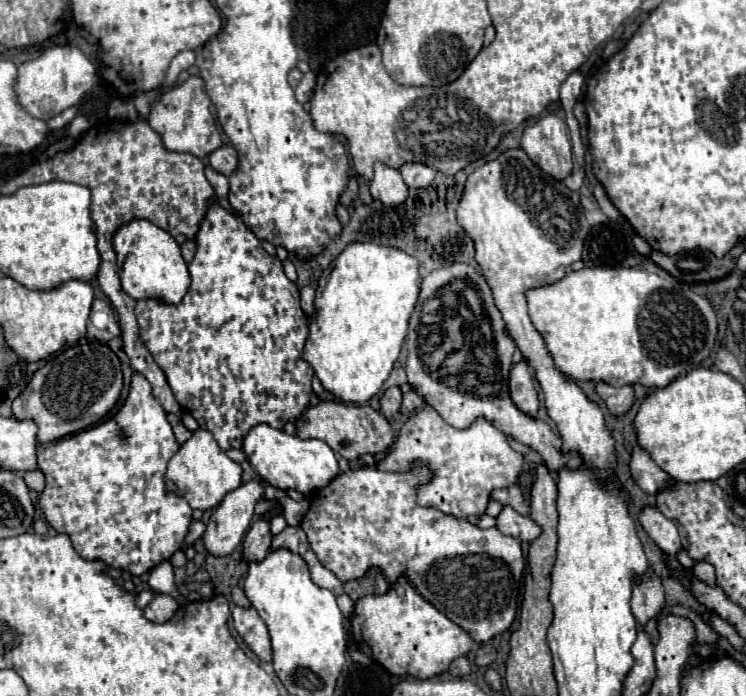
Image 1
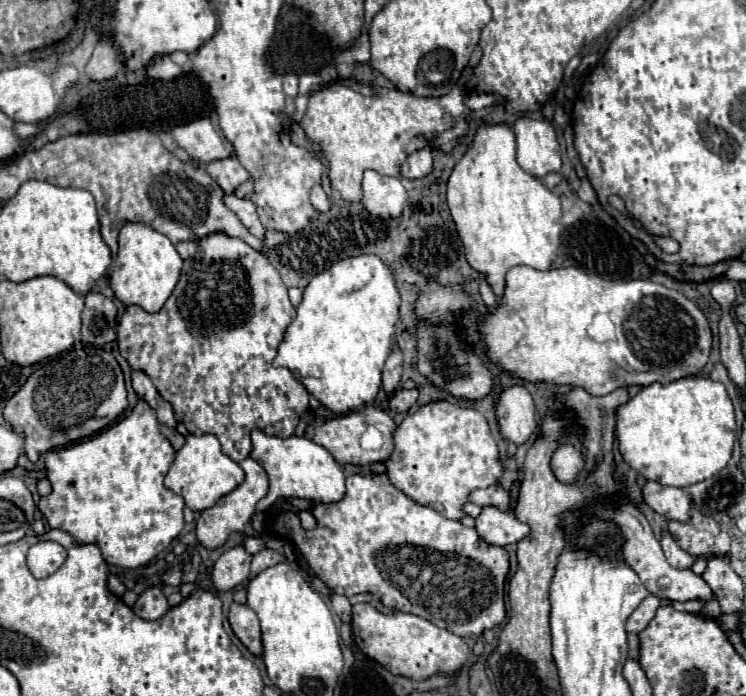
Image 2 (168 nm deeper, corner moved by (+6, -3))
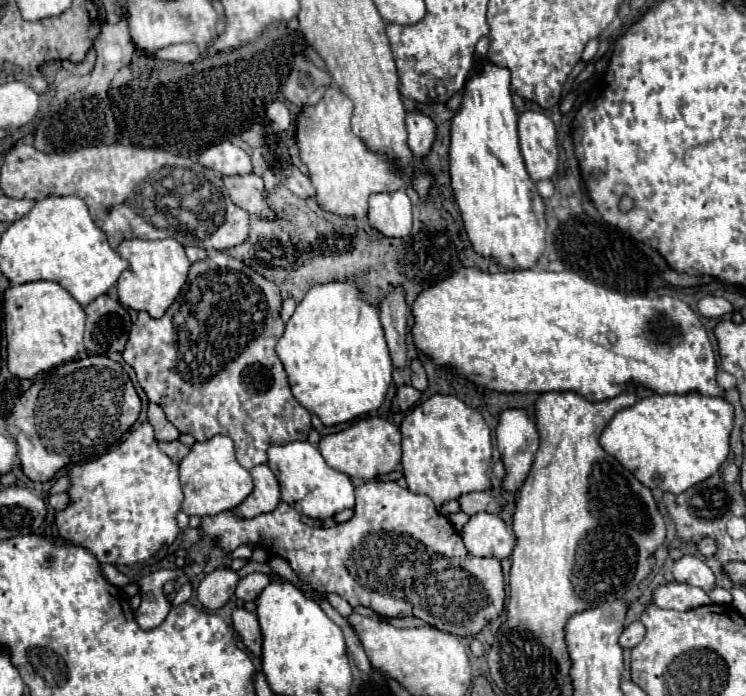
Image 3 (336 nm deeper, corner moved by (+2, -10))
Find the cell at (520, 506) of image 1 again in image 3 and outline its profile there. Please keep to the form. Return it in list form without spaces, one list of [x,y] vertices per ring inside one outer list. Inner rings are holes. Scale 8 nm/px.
[[[490,492],[464,494],[464,496],[460,496],[460,506],[462,506],[462,512],[466,512],[468,516],[478,514],[478,512],[500,514],[500,502]]]

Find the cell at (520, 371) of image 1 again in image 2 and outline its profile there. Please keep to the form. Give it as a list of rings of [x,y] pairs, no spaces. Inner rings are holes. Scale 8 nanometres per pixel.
[[[514,385],[500,395],[496,403],[496,417],[500,435],[514,445],[526,443],[538,429],[534,401],[522,385]]]

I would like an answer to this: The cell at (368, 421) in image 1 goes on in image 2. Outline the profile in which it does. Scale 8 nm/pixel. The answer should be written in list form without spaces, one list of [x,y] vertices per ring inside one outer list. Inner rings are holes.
[[[362,407],[358,411],[352,411],[352,413],[346,413],[346,415],[338,415],[338,417],[330,417],[330,419],[316,419],[308,429],[306,429],[306,437],[312,439],[314,443],[322,445],[328,453],[334,455],[334,459],[340,463],[340,465],[346,465],[346,463],[352,463],[352,465],[366,465],[366,463],[376,463],[376,461],[386,461],[390,455],[392,455],[392,435],[394,435],[394,421],[390,419],[390,415],[382,409],[376,409],[376,407]],[[368,427],[376,427],[380,433],[382,433],[382,447],[376,449],[376,451],[368,451],[368,449],[362,449],[360,445],[360,439],[362,435],[366,433]]]

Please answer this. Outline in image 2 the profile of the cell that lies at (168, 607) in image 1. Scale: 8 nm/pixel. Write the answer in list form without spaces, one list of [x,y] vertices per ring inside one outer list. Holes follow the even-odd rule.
[[[148,587],[140,597],[138,601],[134,603],[134,613],[146,621],[156,621],[160,619],[168,609],[168,601],[164,597],[164,593],[160,591],[160,587]]]

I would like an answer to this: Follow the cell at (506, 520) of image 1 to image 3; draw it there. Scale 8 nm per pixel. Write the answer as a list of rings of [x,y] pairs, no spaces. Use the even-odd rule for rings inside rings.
[[[480,512],[470,516],[468,524],[460,530],[470,554],[508,558],[516,548],[516,536],[506,528],[504,520],[496,514]]]

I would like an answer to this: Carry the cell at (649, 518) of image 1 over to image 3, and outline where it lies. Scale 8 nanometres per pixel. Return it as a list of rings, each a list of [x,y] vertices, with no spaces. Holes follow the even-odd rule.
[[[686,554],[680,560],[676,560],[672,566],[672,576],[676,582],[698,586],[706,592],[716,586],[716,576],[714,576],[712,568],[700,556]]]

